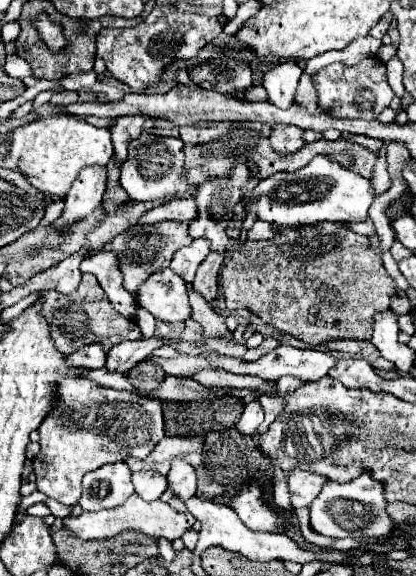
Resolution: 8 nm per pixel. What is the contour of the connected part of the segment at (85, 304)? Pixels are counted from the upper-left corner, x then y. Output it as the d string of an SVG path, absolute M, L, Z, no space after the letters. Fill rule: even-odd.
M83 274L81 284L75 292L71 292L67 296L59 294L59 292L43 292L37 302L43 304L43 314L49 322L53 342L55 342L57 350L61 350L61 354L65 354L65 356L77 352L79 348L83 348L87 344L95 344L95 342L99 342L107 354L119 342L141 338L139 326L133 320L117 314L117 310L113 310L111 302L107 300L107 294L101 290L101 286L97 284L97 278L93 274Z

